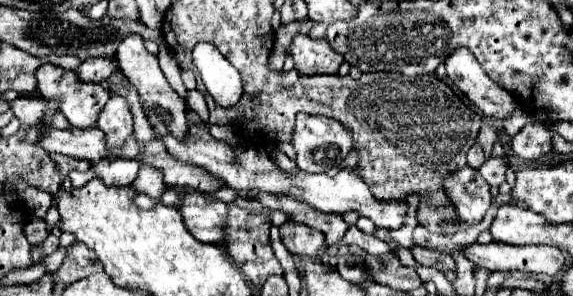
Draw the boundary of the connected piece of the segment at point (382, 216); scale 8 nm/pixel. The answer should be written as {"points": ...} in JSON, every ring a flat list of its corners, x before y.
{"points":[[196,112,187,113,189,132,184,142,178,142,172,136,164,136,164,144,168,146,168,152,184,162,194,162,214,176,222,178,230,188,234,190,262,190,268,194,286,194,292,200,298,200,314,210,320,210,324,214,344,214,348,210,356,210,360,216,370,218,376,226,398,230,404,224,408,204,396,202,396,200,376,200,372,192,368,192,368,186,354,174,352,168,340,170,334,176,328,174,304,174,304,172,284,172,264,148,250,146,244,152,238,152,236,148,228,146,224,140,216,140,210,134,210,128,200,120]]}

